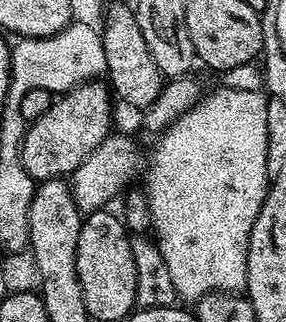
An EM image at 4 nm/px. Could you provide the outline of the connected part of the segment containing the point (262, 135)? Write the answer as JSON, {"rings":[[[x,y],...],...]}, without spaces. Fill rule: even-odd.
{"rings":[[[218,88],[215,92],[207,91],[197,104],[188,111],[175,124],[171,124],[165,132],[157,137],[158,145],[150,156],[150,165],[146,168],[146,185],[144,191],[148,198],[148,206],[152,210],[152,236],[156,241],[159,252],[164,256],[165,265],[168,266],[169,275],[177,295],[183,300],[197,302],[201,296],[210,292],[225,292],[238,294],[245,289],[246,271],[248,270],[248,242],[252,234],[252,226],[256,222],[256,214],[260,214],[260,206],[266,197],[268,187],[268,110],[266,109],[266,96],[261,91],[253,92],[250,88]]]}

